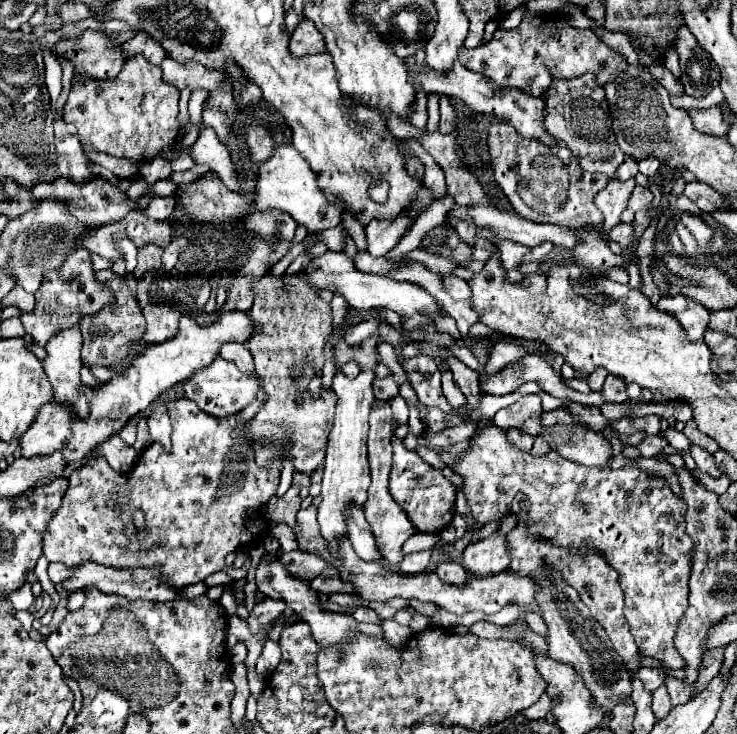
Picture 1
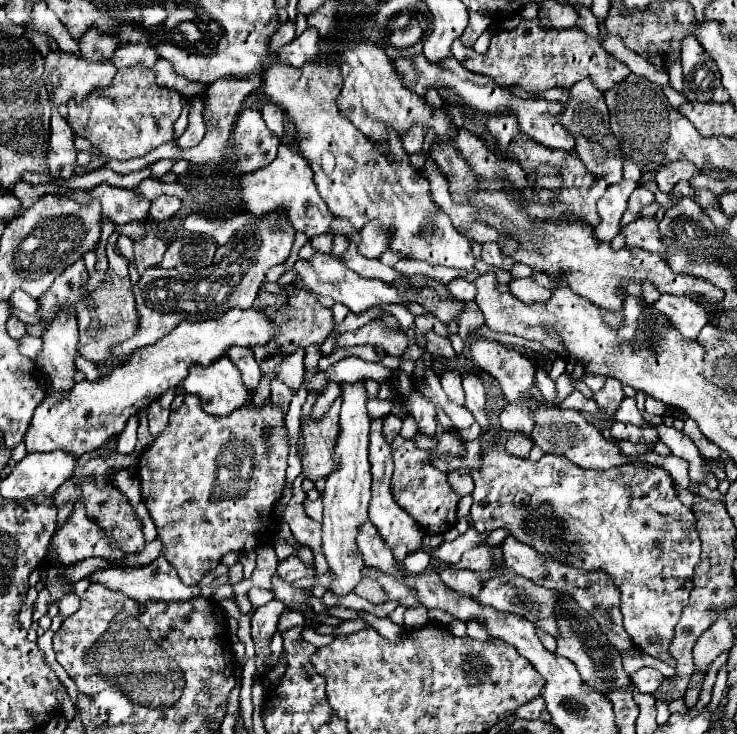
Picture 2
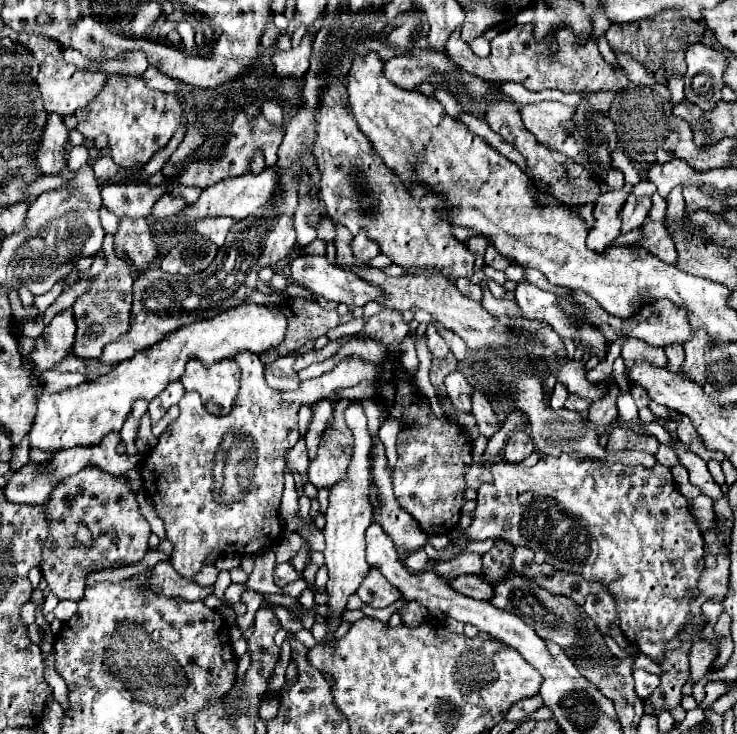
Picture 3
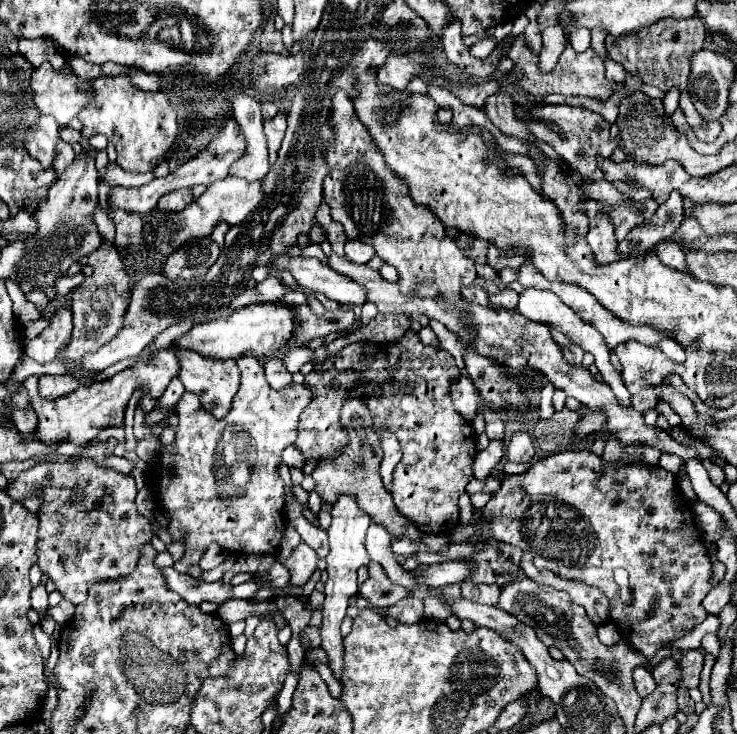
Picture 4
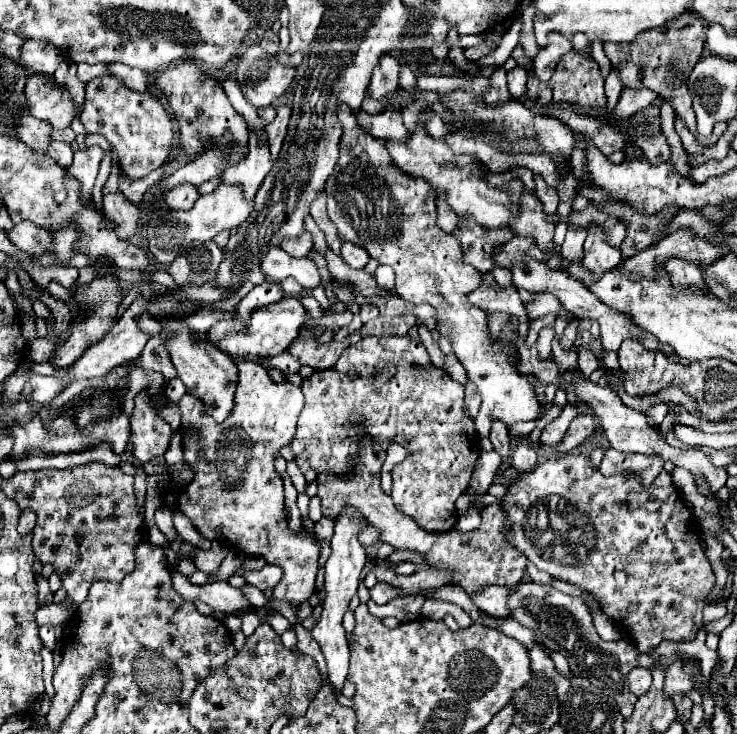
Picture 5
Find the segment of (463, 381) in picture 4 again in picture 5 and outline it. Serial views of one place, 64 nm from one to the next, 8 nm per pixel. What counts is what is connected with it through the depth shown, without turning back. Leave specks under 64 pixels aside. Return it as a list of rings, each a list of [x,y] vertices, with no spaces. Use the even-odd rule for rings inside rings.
[[[466,388],[466,408],[468,408],[468,414],[474,418],[478,414],[478,408],[480,408],[480,396],[472,390],[472,388]]]

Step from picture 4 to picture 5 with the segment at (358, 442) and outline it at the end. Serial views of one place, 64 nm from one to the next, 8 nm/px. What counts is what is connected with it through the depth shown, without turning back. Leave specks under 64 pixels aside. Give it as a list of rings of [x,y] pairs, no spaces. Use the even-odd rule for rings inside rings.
[[[370,436],[362,438],[362,450],[356,458],[354,472],[346,476],[318,476],[318,498],[322,500],[322,514],[336,520],[346,506],[356,508],[356,512],[380,532],[380,540],[390,544],[394,550],[410,550],[424,556],[424,560],[436,570],[452,570],[454,578],[450,584],[460,586],[466,594],[476,594],[484,586],[518,586],[526,576],[526,556],[508,540],[504,528],[508,526],[506,514],[500,504],[490,504],[482,508],[482,524],[472,532],[426,532],[416,520],[404,516],[392,504],[380,488],[380,468],[384,464],[386,452]]]

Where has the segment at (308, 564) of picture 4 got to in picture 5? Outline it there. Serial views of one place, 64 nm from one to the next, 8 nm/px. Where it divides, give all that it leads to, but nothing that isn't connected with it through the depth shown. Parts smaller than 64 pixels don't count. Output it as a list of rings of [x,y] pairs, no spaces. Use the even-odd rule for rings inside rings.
[[[242,360],[242,362],[238,362],[238,390],[236,390],[236,398],[234,398],[234,410],[230,412],[230,416],[228,416],[222,424],[216,424],[211,416],[204,416],[202,402],[200,402],[196,396],[184,394],[182,400],[178,402],[180,414],[182,414],[182,426],[184,426],[184,430],[186,430],[186,432],[184,432],[184,438],[182,438],[182,444],[184,444],[184,462],[188,462],[188,464],[192,466],[192,470],[194,470],[192,482],[176,496],[176,498],[178,498],[178,500],[176,500],[178,512],[182,512],[184,516],[188,516],[188,518],[194,522],[196,530],[200,532],[200,536],[204,536],[204,538],[208,538],[208,540],[226,540],[228,544],[236,546],[236,548],[246,554],[246,556],[260,556],[260,558],[264,558],[268,564],[280,566],[280,568],[284,570],[284,576],[282,576],[280,584],[274,586],[272,596],[274,596],[276,600],[286,600],[286,602],[296,604],[296,606],[300,606],[302,602],[306,602],[306,600],[316,592],[316,574],[318,574],[320,544],[312,538],[310,532],[306,532],[306,530],[292,532],[292,530],[288,528],[288,518],[286,518],[286,514],[284,514],[284,486],[282,486],[280,474],[274,470],[274,456],[280,452],[282,446],[288,446],[288,444],[292,442],[292,438],[294,438],[294,434],[296,434],[296,420],[298,420],[298,414],[300,414],[302,406],[304,406],[304,396],[302,396],[302,390],[300,390],[298,386],[288,384],[288,382],[286,382],[286,384],[276,384],[276,382],[270,378],[270,374],[268,374],[258,362],[254,362],[254,360]],[[192,430],[198,430],[198,434],[192,432]],[[200,452],[206,454],[202,460],[200,460]]]

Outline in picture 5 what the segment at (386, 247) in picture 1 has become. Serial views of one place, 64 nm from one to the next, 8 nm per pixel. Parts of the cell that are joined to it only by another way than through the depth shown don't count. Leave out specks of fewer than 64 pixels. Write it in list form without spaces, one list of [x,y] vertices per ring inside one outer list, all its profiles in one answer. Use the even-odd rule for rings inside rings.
[[[342,244],[342,252],[340,252],[340,258],[354,270],[360,270],[366,266],[366,262],[370,260],[368,258],[368,252],[356,248],[354,244]]]

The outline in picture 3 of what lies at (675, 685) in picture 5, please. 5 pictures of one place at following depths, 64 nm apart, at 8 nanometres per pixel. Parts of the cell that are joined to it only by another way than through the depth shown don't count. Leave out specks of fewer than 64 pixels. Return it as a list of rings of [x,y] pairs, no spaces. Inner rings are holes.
[[[704,638],[700,642],[696,642],[696,644],[692,644],[690,654],[688,654],[688,660],[690,660],[690,680],[692,680],[692,684],[696,684],[708,672],[708,668],[714,662],[714,658],[716,658],[714,648]]]

